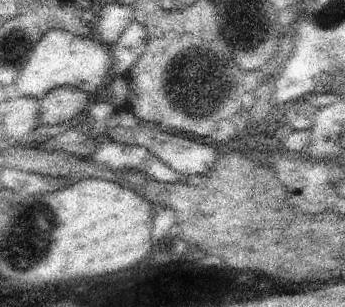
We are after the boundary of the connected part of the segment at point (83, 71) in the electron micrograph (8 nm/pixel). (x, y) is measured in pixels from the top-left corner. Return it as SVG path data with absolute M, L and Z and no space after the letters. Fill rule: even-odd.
M50 29L36 43L26 65L20 69L16 77L16 91L34 97L36 101L42 101L42 97L52 89L66 85L84 91L92 99L98 99L98 93L110 79L112 79L112 55L104 45L98 45L92 39L76 37L62 29Z

